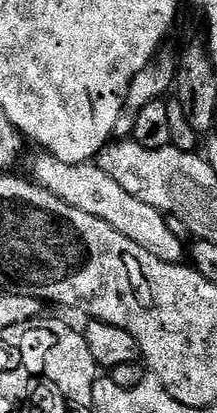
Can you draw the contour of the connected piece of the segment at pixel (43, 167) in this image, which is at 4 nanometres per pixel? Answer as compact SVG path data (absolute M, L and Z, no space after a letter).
M47 151L39 152L38 155L32 163L30 177L33 182L62 202L94 215L99 222L109 224L126 238L147 248L156 258L172 264L179 264L185 258L186 245L184 249L179 237L166 223L167 218L163 213L127 193L120 183L115 183L97 164L64 164Z

